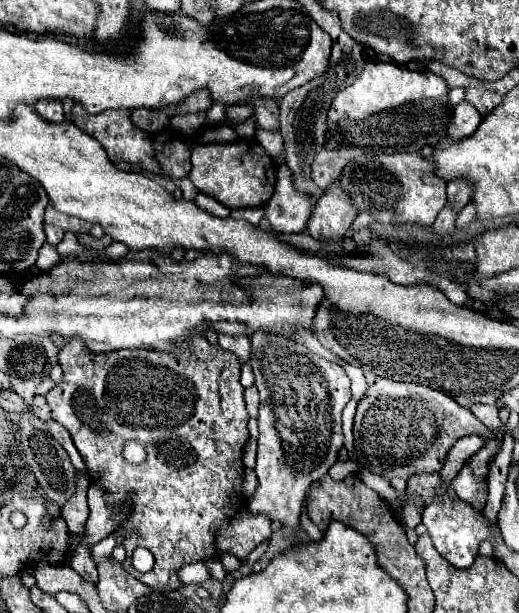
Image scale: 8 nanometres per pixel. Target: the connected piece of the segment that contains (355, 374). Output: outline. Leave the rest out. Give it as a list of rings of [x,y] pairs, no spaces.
[[[343,364],[343,370],[347,372],[347,376],[351,378],[351,394],[355,400],[361,400],[361,396],[367,390],[367,382],[365,382],[365,374],[361,368],[351,366],[351,364]]]

